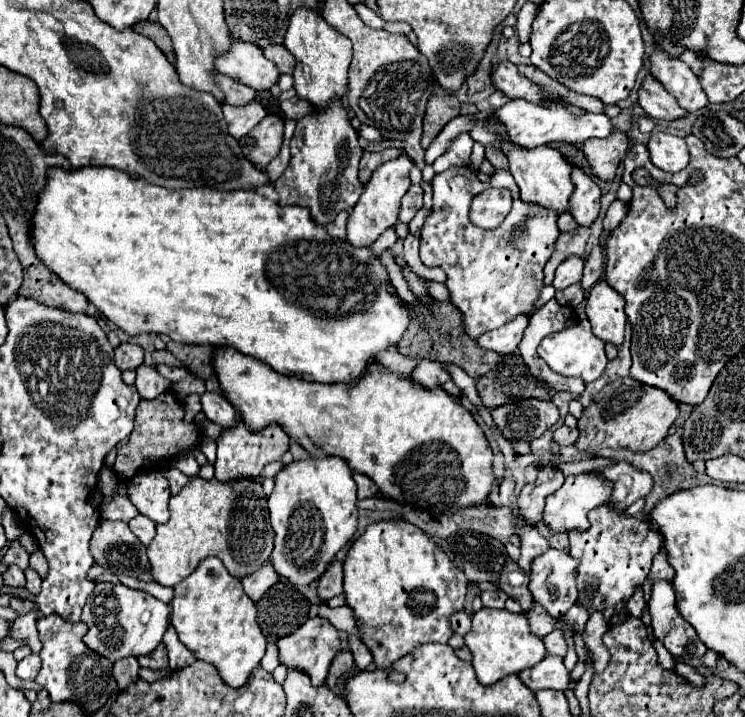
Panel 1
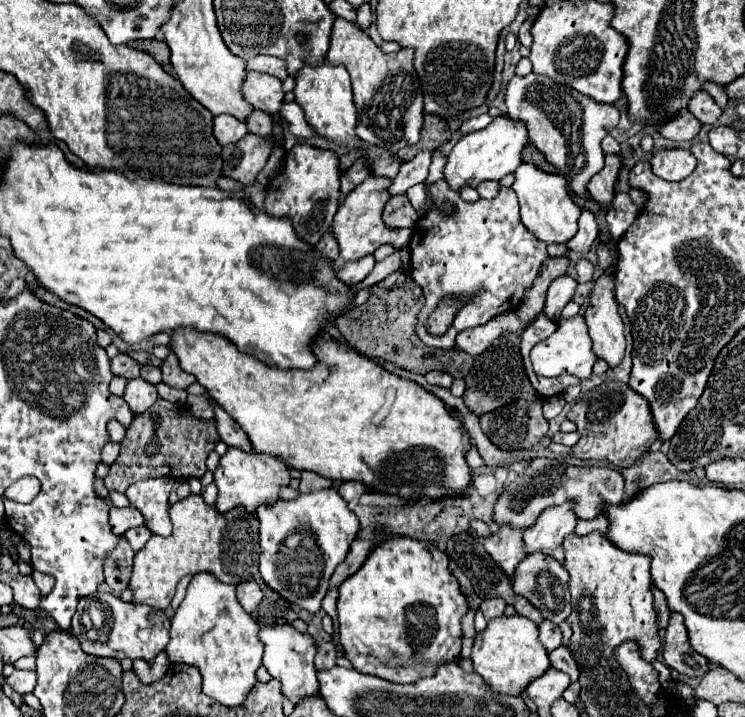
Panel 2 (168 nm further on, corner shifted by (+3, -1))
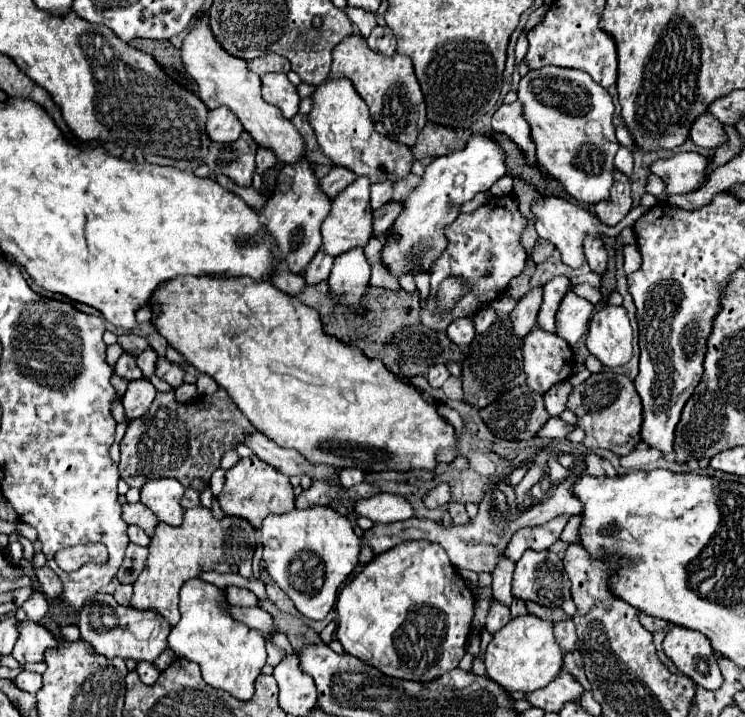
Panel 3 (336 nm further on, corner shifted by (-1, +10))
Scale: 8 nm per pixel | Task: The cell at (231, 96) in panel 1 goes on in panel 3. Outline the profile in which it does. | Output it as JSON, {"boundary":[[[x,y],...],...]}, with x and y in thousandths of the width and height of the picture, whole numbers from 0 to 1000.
{"boundary":[[[354,205],[346,208],[344,230],[346,230],[346,238],[349,238],[349,241],[360,238],[362,233],[368,233],[368,230],[370,230],[370,216],[368,216],[368,211],[360,211],[360,208],[354,208]]]}

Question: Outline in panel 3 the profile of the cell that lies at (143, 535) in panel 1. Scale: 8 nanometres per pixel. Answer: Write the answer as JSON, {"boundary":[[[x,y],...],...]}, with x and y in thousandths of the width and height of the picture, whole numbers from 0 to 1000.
{"boundary":[[[174,732],[174,735],[172,735],[172,749],[174,749],[177,757],[191,760],[191,763],[196,763],[196,760],[201,757],[201,749],[199,749],[199,746],[193,743],[193,738],[188,738],[185,732]]]}

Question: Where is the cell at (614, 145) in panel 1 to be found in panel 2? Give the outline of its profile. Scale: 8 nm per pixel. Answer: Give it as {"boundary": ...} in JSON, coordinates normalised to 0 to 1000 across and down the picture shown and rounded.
{"boundary":[[[813,218],[813,232],[792,251],[789,257],[789,268],[792,268],[792,276],[797,282],[805,285],[805,290],[811,293],[819,293],[821,290],[821,279],[824,279],[824,257],[827,257],[827,248],[830,248],[830,240],[832,240],[832,218]]]}

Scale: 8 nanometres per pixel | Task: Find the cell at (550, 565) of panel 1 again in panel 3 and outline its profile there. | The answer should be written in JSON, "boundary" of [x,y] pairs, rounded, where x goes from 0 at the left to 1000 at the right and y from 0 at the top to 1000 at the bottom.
{"boundary":[[[709,766],[693,785],[687,827],[730,847],[752,847],[765,835],[765,810],[754,780],[741,768]]]}

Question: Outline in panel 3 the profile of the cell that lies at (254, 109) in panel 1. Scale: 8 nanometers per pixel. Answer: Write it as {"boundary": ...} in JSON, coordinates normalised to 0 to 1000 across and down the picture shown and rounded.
{"boundary":[[[293,149],[279,158],[279,188],[290,199],[309,199],[322,191],[328,183],[325,172],[317,166],[317,160],[306,149]]]}

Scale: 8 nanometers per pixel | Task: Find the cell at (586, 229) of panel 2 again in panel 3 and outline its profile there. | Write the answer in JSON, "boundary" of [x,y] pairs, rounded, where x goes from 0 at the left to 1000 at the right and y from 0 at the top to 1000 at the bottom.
{"boundary":[[[789,328],[784,333],[784,356],[787,356],[787,364],[795,372],[795,378],[811,381],[811,375],[813,375],[813,347],[811,347],[811,342],[803,331]]]}

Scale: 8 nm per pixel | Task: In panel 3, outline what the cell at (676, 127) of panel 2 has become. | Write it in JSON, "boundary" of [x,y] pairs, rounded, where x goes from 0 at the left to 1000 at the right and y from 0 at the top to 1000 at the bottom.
{"boundary":[[[942,158],[940,163],[934,163],[934,169],[926,177],[926,194],[937,202],[937,205],[950,205],[958,208],[966,199],[972,199],[972,180],[969,172],[961,169],[961,163],[956,163],[956,158]]]}

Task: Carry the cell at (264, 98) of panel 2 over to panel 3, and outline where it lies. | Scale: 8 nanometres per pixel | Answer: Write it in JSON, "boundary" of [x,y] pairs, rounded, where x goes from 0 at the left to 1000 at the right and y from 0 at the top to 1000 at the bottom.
{"boundary":[[[357,102],[352,107],[352,135],[357,144],[370,146],[384,166],[400,158],[403,135],[381,102]]]}

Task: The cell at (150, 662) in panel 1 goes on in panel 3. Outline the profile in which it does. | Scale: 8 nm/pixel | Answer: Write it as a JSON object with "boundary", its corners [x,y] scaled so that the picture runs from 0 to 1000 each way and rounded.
{"boundary":[[[188,922],[185,930],[183,930],[188,947],[196,953],[196,955],[207,955],[212,941],[215,941],[215,933],[207,927],[207,925],[199,925],[199,922]]]}

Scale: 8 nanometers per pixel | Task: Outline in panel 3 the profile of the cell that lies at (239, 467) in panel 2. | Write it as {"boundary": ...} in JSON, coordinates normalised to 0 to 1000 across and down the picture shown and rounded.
{"boundary":[[[330,637],[322,640],[314,651],[303,654],[303,674],[293,690],[293,702],[303,718],[328,721],[341,735],[349,735],[360,715],[384,715],[395,707],[395,679],[389,676],[389,668],[365,649],[346,637]]]}

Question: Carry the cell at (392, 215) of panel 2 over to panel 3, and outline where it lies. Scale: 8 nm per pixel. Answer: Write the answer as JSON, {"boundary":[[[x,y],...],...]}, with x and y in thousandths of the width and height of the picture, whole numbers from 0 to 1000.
{"boundary":[[[523,280],[523,283],[518,283],[518,286],[513,286],[510,291],[502,294],[502,319],[505,319],[505,331],[513,331],[513,328],[529,314],[529,308],[532,308],[534,300],[537,300],[537,291],[542,291],[540,283]]]}

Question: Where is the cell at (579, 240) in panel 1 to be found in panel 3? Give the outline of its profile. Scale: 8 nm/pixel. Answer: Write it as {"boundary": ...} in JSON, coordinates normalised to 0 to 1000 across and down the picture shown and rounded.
{"boundary":[[[728,397],[711,403],[703,414],[695,417],[695,425],[685,437],[687,450],[690,450],[690,464],[695,470],[709,467],[719,456],[719,442],[728,425]]]}

